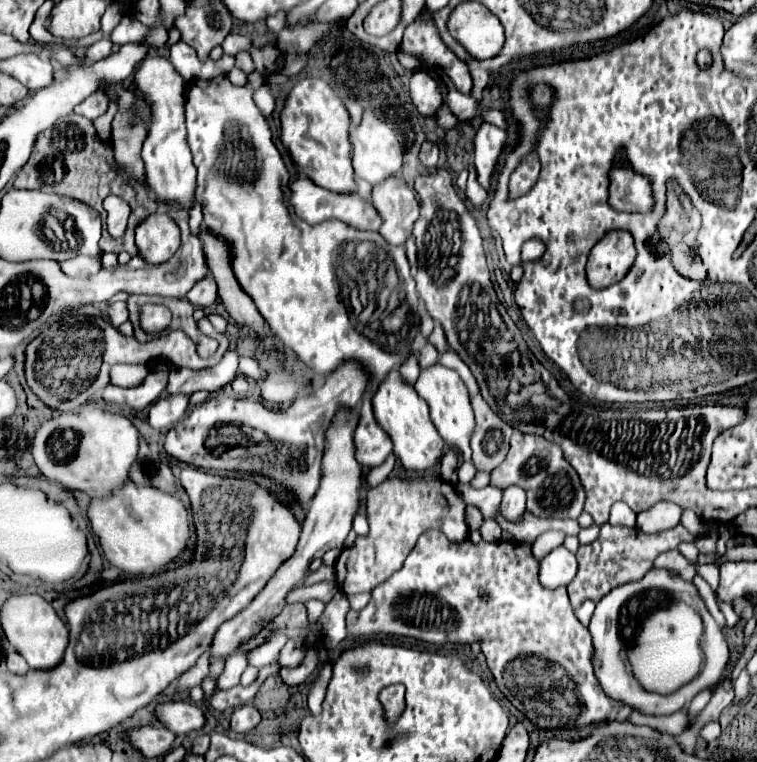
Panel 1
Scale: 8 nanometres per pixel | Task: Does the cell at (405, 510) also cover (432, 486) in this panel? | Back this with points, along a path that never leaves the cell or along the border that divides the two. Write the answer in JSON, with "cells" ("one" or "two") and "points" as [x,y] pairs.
{"cells":"one","points":[[432,499]]}

